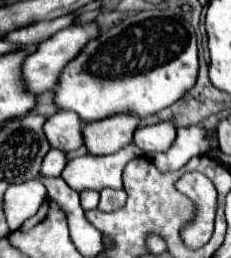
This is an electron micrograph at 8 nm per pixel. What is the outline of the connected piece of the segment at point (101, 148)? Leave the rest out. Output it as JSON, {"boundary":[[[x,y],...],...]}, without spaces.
{"boundary":[[[116,113],[84,127],[84,145],[92,155],[110,155],[132,143],[140,117],[136,113]]]}

